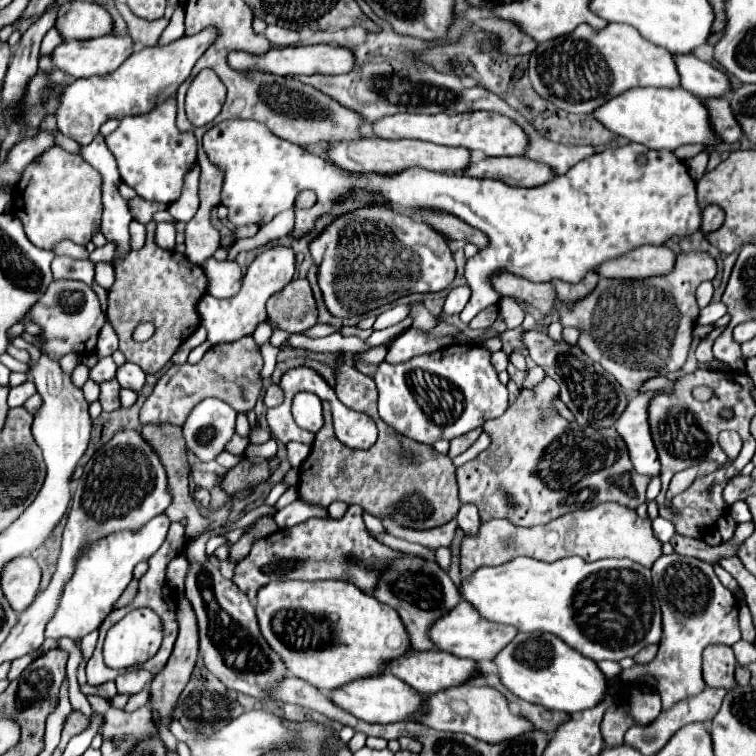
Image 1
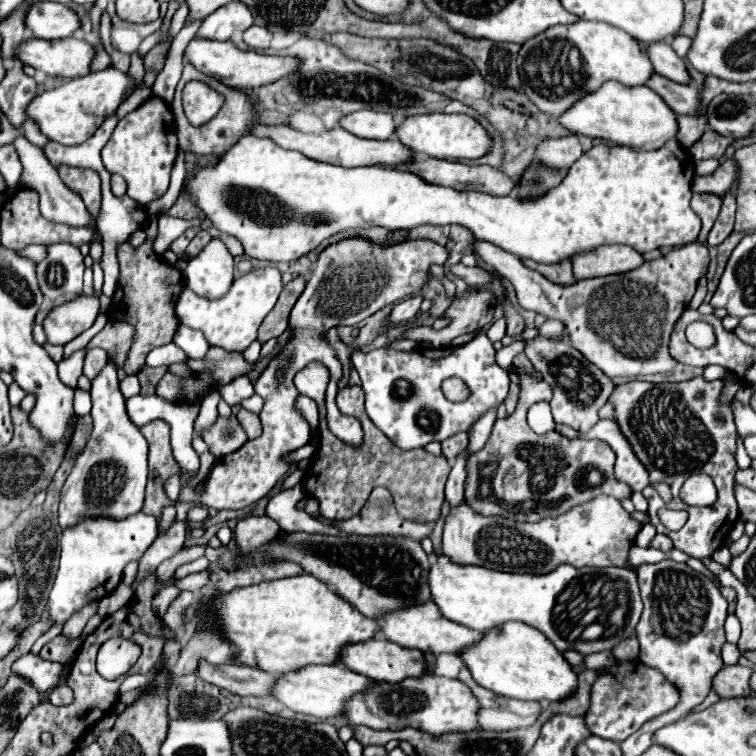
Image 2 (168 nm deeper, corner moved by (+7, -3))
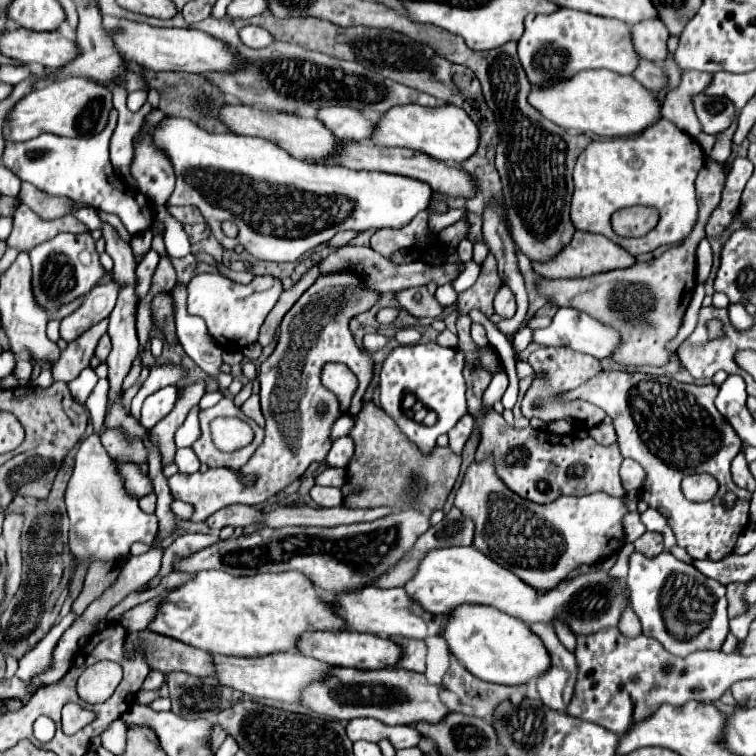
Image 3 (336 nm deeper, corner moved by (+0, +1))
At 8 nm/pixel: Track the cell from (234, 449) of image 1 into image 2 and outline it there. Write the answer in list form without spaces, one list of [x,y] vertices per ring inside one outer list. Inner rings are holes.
[[[232,415],[230,419],[218,417],[216,425],[204,433],[204,441],[206,441],[210,453],[216,459],[222,459],[224,455],[228,455],[232,451],[238,451],[248,441],[248,437],[246,437],[244,429],[238,425],[236,417]]]

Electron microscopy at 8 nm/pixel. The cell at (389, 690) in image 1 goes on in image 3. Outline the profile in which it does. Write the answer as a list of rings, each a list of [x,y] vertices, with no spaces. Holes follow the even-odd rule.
[[[283,651],[275,655],[263,655],[259,659],[243,659],[243,657],[229,657],[229,655],[211,655],[215,663],[215,679],[223,687],[237,689],[251,697],[267,697],[285,703],[299,703],[301,691],[307,683],[315,679],[323,679],[331,665],[319,663],[317,659],[305,657],[297,651]]]

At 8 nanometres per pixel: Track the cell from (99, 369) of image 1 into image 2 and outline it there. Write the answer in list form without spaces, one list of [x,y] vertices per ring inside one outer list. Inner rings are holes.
[[[90,349],[84,361],[84,375],[92,381],[108,365],[108,355],[104,349]]]

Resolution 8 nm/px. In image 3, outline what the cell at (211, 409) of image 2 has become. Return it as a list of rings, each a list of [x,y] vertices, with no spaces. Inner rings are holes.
[[[175,285],[175,305],[177,305],[177,313],[175,313],[175,323],[177,323],[177,337],[183,345],[183,349],[187,351],[187,355],[203,369],[203,371],[215,371],[213,375],[219,381],[219,389],[227,389],[229,383],[233,381],[231,375],[221,373],[221,353],[223,349],[219,347],[219,343],[215,343],[215,339],[209,335],[205,321],[201,317],[193,317],[187,315],[185,309],[185,299],[187,299],[187,291],[185,285]]]

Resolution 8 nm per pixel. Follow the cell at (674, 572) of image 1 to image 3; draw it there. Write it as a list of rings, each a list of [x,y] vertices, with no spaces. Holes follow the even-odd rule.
[[[637,551],[629,555],[629,575],[627,575],[627,587],[629,587],[629,601],[637,617],[641,619],[643,633],[657,639],[669,653],[673,655],[689,655],[699,649],[721,649],[727,631],[729,631],[729,617],[727,617],[727,597],[725,587],[721,583],[715,583],[713,579],[707,579],[701,575],[695,567],[689,563],[683,563],[675,559],[669,551],[659,553],[657,557],[645,557]]]

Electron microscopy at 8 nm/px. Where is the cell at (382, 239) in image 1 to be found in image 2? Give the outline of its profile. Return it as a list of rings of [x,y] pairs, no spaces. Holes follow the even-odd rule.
[[[350,237],[350,239],[342,239],[338,243],[328,245],[320,255],[326,255],[326,261],[328,261],[326,271],[318,287],[314,289],[314,295],[306,301],[306,293],[304,293],[290,313],[290,327],[294,329],[292,341],[278,353],[278,357],[270,361],[270,365],[254,383],[256,393],[264,397],[264,409],[260,413],[260,421],[264,427],[262,435],[254,441],[244,443],[238,451],[216,461],[216,465],[208,473],[208,485],[202,495],[196,495],[194,489],[188,485],[190,477],[182,475],[180,501],[202,503],[218,511],[244,509],[252,505],[254,501],[258,501],[260,497],[264,497],[288,473],[288,463],[284,463],[280,457],[310,441],[310,427],[302,419],[302,415],[294,409],[294,399],[298,397],[298,391],[292,383],[292,377],[296,371],[304,369],[312,361],[326,365],[330,371],[330,383],[326,391],[330,431],[340,441],[352,447],[360,447],[360,441],[364,441],[362,437],[364,431],[360,421],[354,417],[344,417],[334,403],[336,391],[338,391],[336,383],[342,377],[342,367],[338,359],[334,357],[334,351],[322,339],[322,335],[330,327],[336,327],[336,325],[360,323],[362,319],[370,317],[378,309],[418,293],[430,279],[430,267],[444,265],[444,261],[448,259],[448,253],[446,253],[446,247],[434,243],[432,239],[406,239],[394,245],[384,245],[364,237]]]

